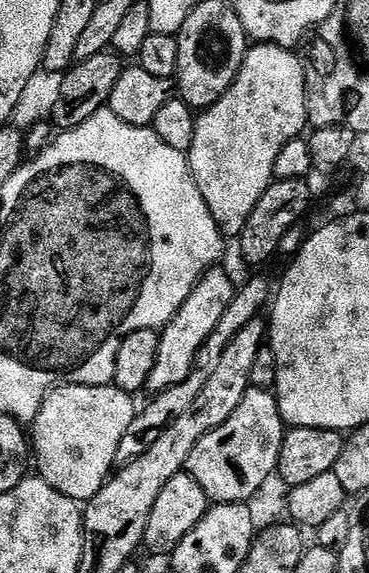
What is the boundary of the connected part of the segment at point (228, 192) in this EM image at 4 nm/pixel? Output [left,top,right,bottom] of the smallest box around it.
[187,43,309,237]

